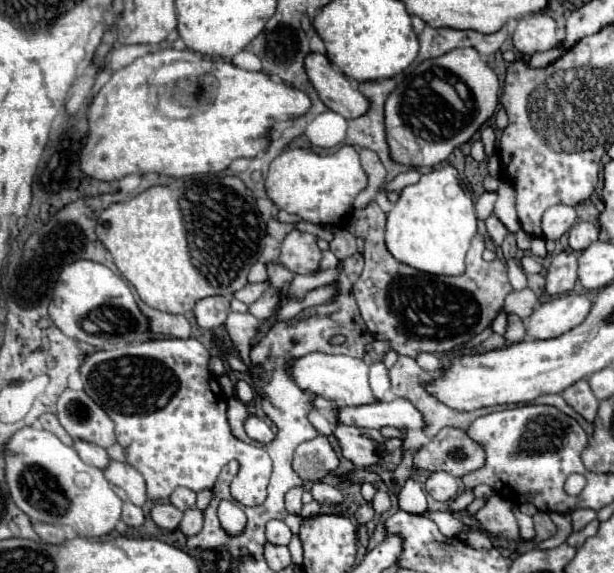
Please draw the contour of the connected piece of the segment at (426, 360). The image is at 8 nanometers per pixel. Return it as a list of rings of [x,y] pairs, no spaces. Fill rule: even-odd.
[[[421,353],[421,355],[417,357],[417,363],[419,363],[425,371],[433,373],[435,377],[437,377],[437,375],[443,375],[443,359],[441,359],[439,355],[433,355],[433,353]]]

